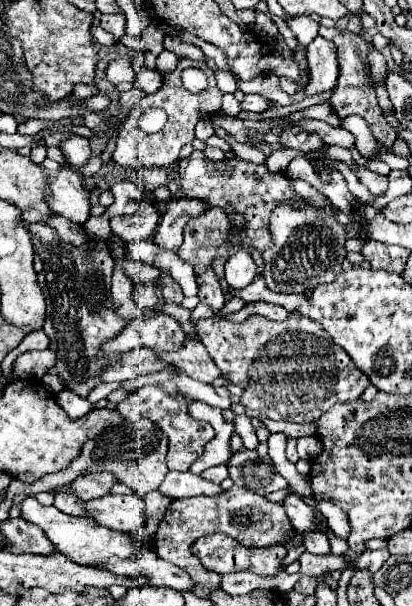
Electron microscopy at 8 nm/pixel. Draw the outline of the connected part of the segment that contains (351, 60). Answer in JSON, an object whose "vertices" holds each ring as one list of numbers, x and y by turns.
{"vertices":[[320,29,320,35,324,39,330,39,336,49,338,49,338,67,340,67,340,75,338,75,338,85,334,89,334,95,330,97,330,105,332,109,340,115,360,115,370,123,370,129,374,133,374,137,380,143,392,145,396,141,396,131,386,123,386,119,382,117,382,111,376,103,376,93,372,91,372,79,368,79,368,63,364,63,364,57,360,55,360,51,368,51,368,47,372,47,372,43,364,43,364,39,356,39,356,35,352,35,350,31,340,31,340,29]]}

